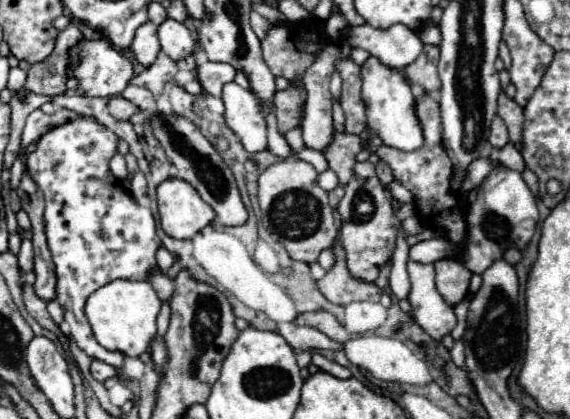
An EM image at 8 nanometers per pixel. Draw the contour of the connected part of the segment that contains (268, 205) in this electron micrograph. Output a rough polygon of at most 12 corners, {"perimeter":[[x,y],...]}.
{"perimeter":[[299,158],[259,176],[263,224],[293,260],[337,240],[319,172]]}

